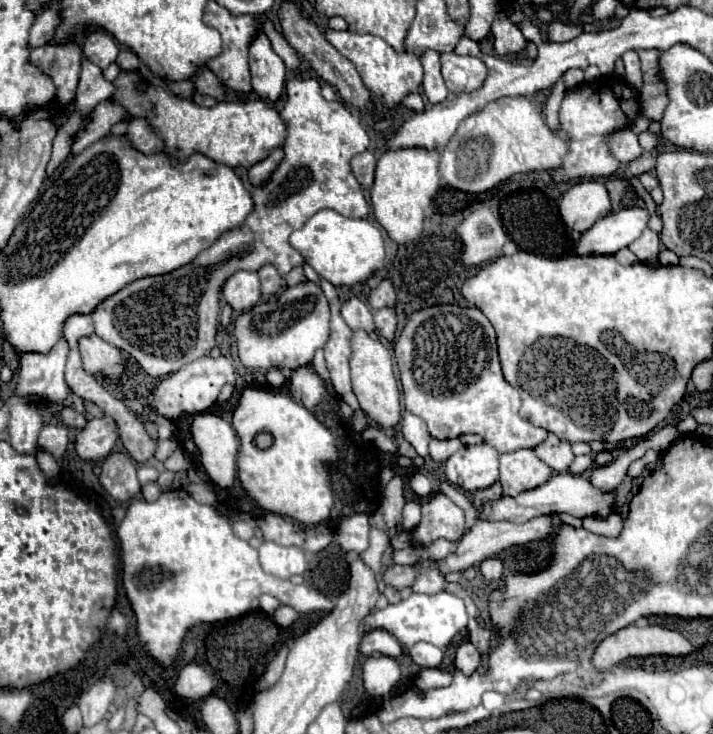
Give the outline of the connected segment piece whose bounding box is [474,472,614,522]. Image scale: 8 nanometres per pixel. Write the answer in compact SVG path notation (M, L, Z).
M562 472L552 476L546 484L542 484L540 488L522 492L516 498L498 498L498 500L488 500L480 506L474 504L476 508L476 518L478 520L488 520L488 522L498 522L498 520L508 520L508 522L526 522L532 520L536 516L544 516L544 514L556 514L556 512L566 512L572 514L576 518L584 518L584 516L608 516L608 512L612 512L612 502L614 502L614 494L612 492L600 492L596 490L588 478L580 478L574 476L570 472Z

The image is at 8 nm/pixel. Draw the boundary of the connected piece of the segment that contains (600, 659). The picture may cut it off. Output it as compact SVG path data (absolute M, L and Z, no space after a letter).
M650 624L650 626L626 626L622 628L620 632L608 636L604 642L600 642L600 646L596 648L594 652L594 666L598 670L606 670L618 662L622 662L624 658L632 657L646 657L654 655L666 655L666 656L686 656L694 650L692 644L676 630L670 630L670 628L664 628L664 626L656 626L656 624Z

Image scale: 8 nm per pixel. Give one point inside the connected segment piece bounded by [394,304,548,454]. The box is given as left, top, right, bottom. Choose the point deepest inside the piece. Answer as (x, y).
(451, 376)

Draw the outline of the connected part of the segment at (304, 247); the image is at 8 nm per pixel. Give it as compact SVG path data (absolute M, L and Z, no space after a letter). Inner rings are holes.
M332 210L314 214L300 230L292 232L290 244L300 250L304 260L332 286L354 286L384 270L386 250L382 232L370 220L354 220Z

